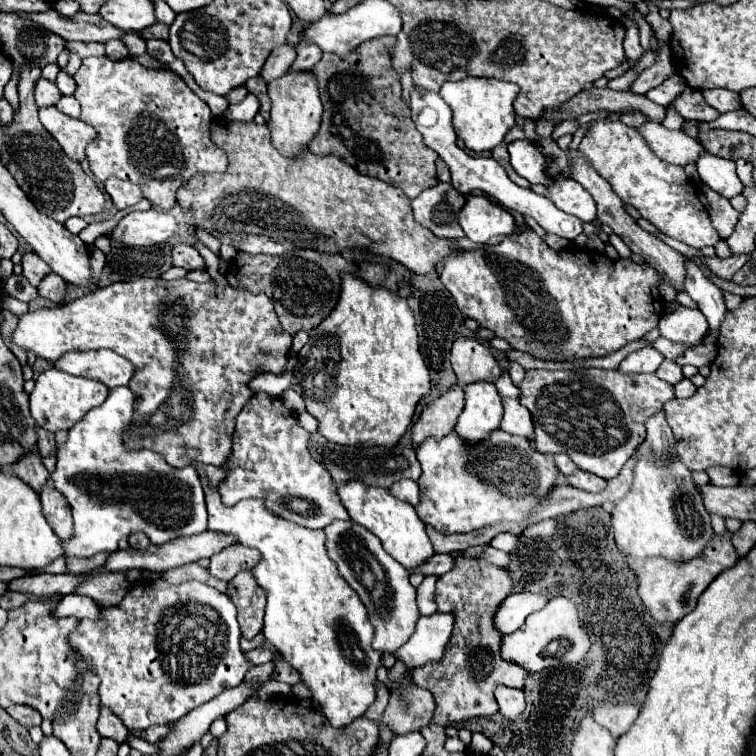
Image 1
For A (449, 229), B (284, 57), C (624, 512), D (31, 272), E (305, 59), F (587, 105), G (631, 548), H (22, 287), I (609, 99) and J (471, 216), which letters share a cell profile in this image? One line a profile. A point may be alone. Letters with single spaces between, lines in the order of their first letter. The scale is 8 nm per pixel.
A
B
C G
D
E
F I
H
J

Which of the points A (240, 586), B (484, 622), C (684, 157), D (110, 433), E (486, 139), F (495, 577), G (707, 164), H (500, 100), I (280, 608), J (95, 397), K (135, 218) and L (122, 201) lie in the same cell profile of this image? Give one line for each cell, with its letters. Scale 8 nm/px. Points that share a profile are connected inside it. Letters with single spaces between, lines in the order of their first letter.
A
B F
C
D
E H
G
I
J
K
L

